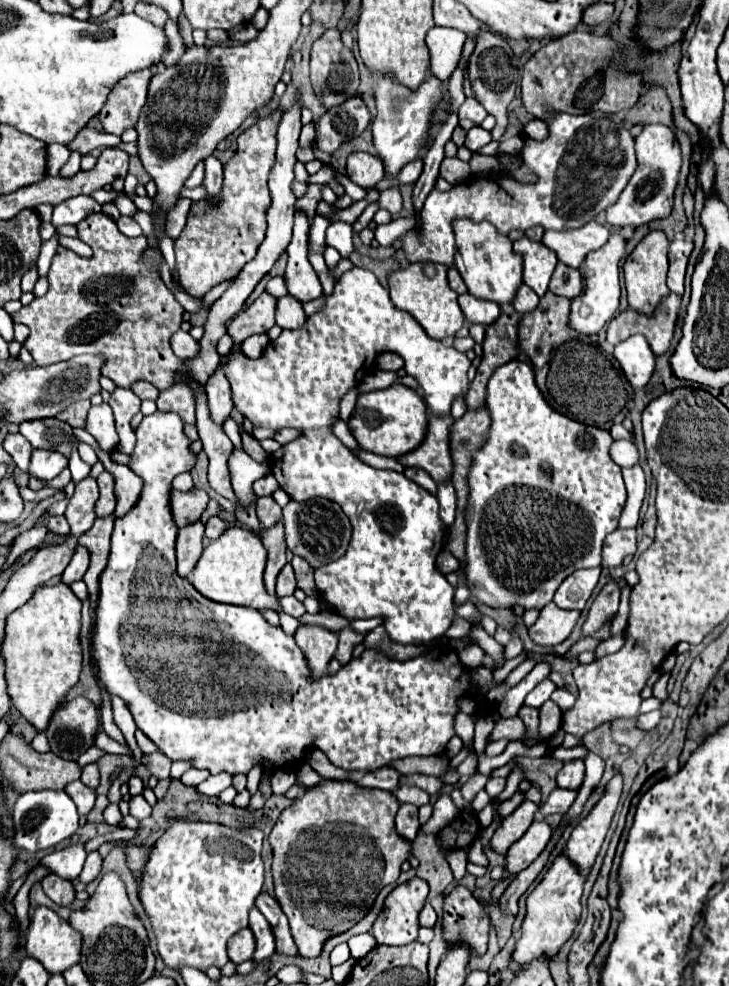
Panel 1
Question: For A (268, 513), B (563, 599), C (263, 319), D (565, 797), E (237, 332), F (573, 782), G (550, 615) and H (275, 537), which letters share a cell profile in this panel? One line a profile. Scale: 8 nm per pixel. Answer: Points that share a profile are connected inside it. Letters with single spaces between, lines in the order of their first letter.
A
B
C E
D
F
G
H

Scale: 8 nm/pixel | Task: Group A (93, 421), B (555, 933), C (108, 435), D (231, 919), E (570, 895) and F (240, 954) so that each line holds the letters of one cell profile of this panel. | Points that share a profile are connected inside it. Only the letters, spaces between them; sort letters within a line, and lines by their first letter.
A C
B E
D
F

